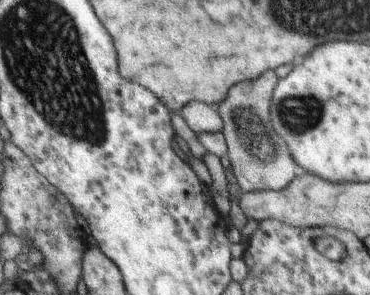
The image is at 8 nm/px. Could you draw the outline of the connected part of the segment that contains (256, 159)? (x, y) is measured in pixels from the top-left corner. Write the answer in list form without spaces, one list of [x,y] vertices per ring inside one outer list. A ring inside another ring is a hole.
[[[265,70],[257,80],[239,82],[229,88],[227,98],[214,106],[222,120],[222,134],[227,148],[231,171],[242,193],[253,190],[279,191],[295,176],[297,165],[281,138],[274,134],[269,122],[270,98],[277,82],[273,70]]]

